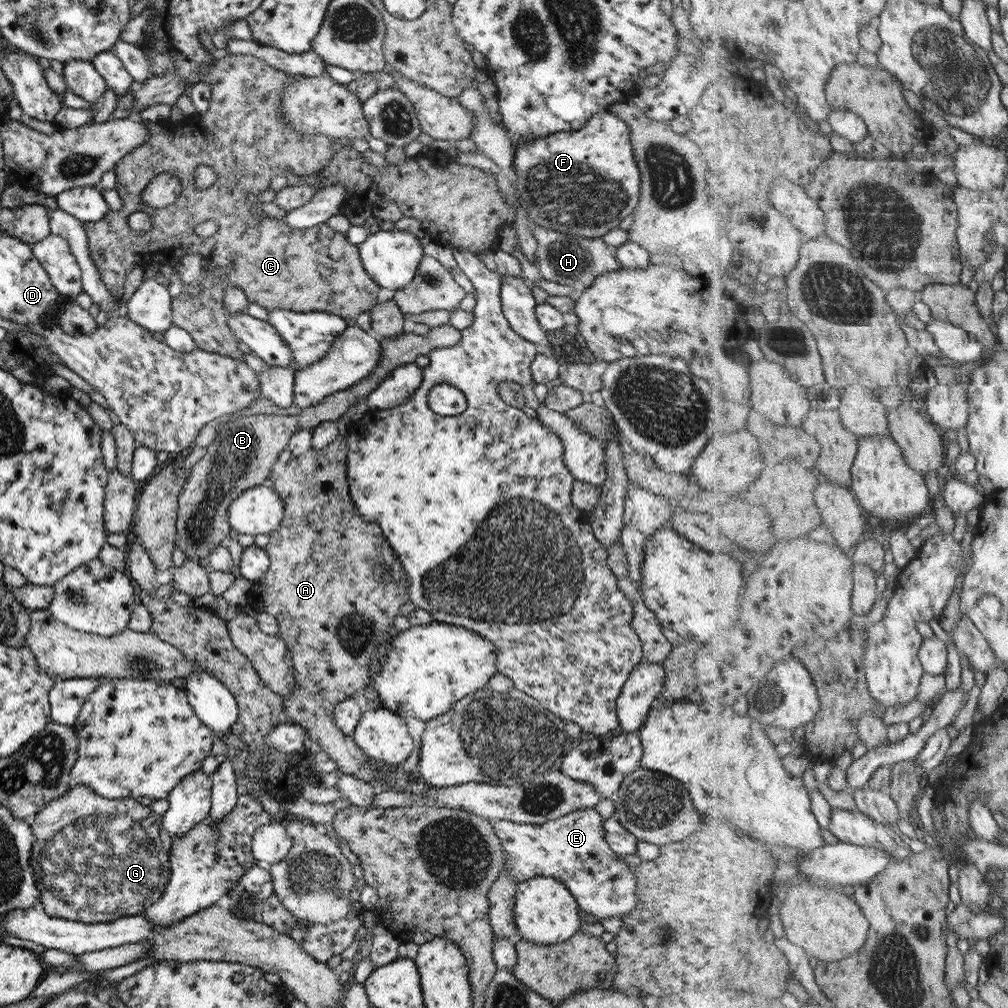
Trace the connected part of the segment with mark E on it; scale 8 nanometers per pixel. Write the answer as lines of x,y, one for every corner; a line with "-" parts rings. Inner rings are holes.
591,807
539,824
519,824
507,819
491,823
505,854
505,866
510,868
515,882
533,877
555,878
567,887
578,910
595,917
599,923
602,918
621,918
637,906
635,877
605,842
602,820

